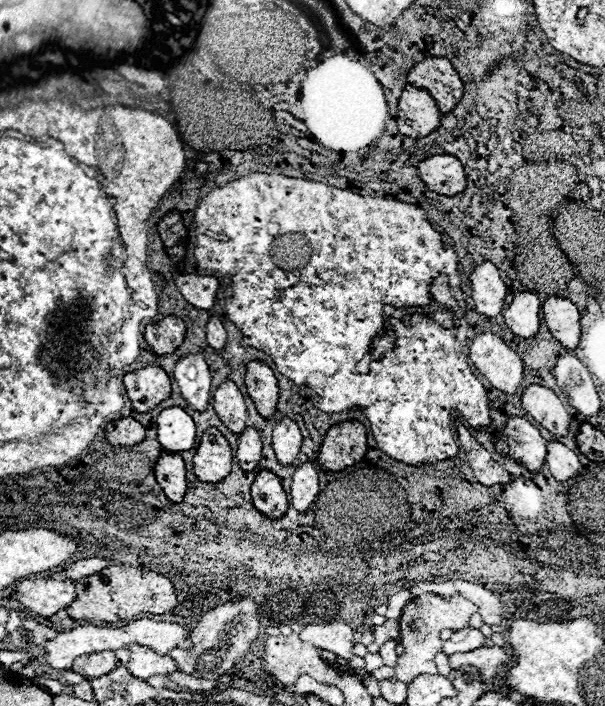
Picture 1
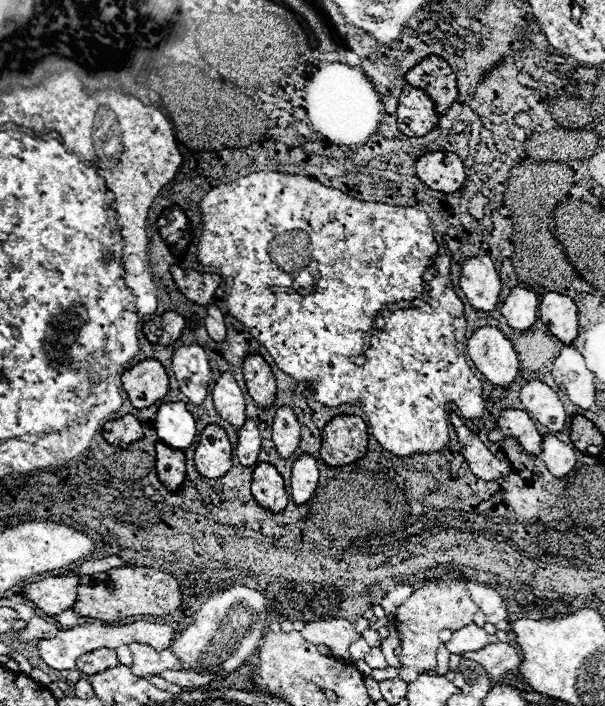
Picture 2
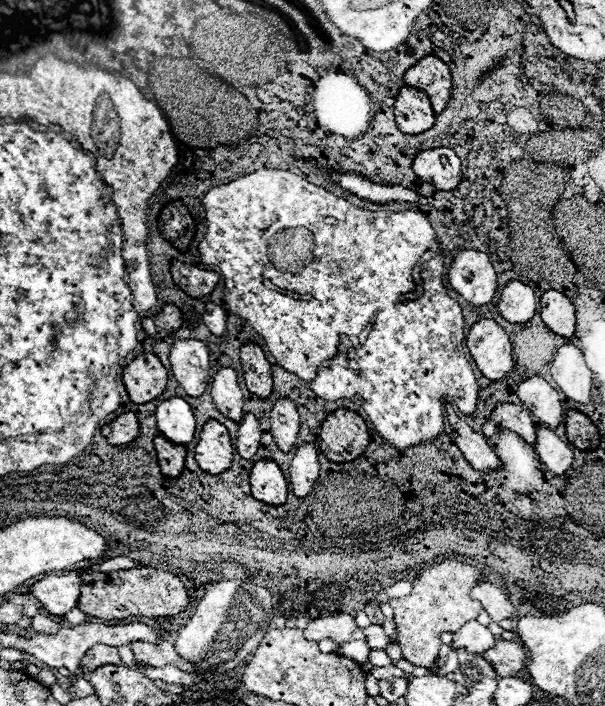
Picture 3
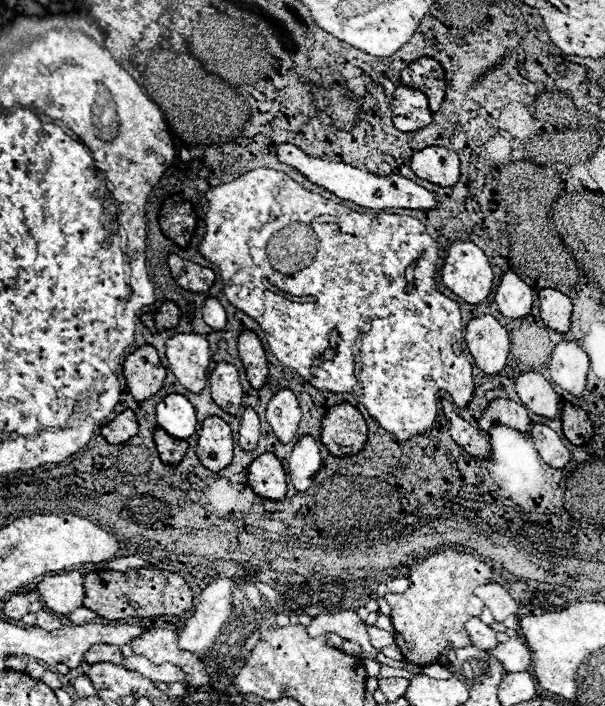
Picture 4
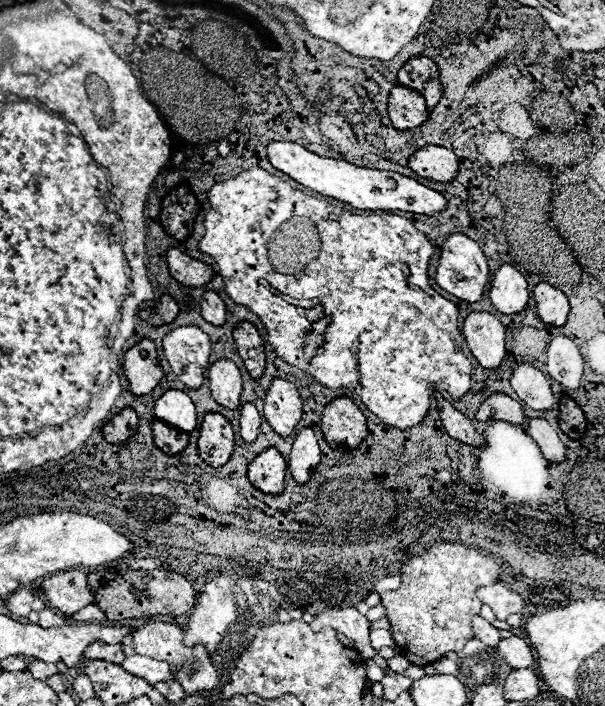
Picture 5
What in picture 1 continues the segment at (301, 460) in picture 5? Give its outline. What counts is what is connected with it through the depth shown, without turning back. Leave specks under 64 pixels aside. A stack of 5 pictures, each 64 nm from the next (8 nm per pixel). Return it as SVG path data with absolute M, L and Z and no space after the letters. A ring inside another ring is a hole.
M302 464L296 468L294 478L292 478L292 492L290 492L290 504L300 512L308 512L312 502L316 500L320 492L318 484L318 472L312 464Z

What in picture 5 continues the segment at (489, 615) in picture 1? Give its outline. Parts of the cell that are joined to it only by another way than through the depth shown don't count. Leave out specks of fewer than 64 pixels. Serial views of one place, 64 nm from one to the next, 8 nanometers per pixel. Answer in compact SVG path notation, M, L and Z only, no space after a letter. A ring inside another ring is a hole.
M496 582L490 586L480 586L476 590L476 596L492 608L492 612L496 614L496 620L506 620L508 614L520 612L524 608L524 600L514 594L512 590L508 590L504 584Z

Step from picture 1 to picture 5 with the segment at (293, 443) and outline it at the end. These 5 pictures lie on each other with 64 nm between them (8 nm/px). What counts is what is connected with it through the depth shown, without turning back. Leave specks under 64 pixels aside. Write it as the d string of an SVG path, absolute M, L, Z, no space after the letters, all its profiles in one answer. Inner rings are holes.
M274 378L266 402L264 402L264 418L274 428L276 434L282 438L290 436L300 422L302 416L302 402L296 386L286 380Z

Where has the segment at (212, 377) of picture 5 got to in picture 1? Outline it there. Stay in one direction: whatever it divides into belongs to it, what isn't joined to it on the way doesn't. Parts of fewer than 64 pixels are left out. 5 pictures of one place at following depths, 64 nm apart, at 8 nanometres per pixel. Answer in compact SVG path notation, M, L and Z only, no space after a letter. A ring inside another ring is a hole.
M226 380L212 396L212 406L220 418L220 422L236 436L240 436L246 428L248 410L244 404L244 396L232 380Z

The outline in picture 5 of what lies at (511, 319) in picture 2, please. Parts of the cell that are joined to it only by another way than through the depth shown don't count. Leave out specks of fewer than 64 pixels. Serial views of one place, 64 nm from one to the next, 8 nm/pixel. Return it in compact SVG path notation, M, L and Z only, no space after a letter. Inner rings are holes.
M510 264L500 266L492 278L490 302L502 314L520 314L530 302L530 290L524 276Z

